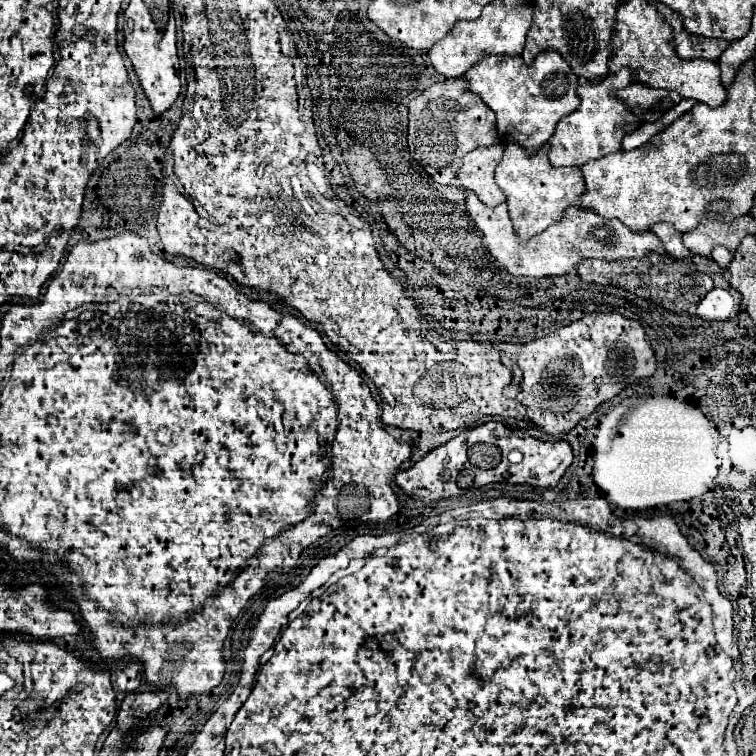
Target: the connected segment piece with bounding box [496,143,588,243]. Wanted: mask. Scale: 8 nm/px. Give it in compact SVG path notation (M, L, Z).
M506 143L504 157L496 167L496 183L508 197L506 205L520 243L526 243L530 237L542 233L552 223L558 223L568 207L588 209L580 201L582 193L586 191L582 171L576 167L552 167L548 163L548 151L550 147L544 145L540 151L530 155L526 149L516 147L516 143Z

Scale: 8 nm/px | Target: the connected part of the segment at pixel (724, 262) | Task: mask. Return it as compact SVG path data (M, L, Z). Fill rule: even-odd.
M716 247L716 249L712 251L712 255L710 255L710 259L716 261L720 267L728 267L730 261L732 261L732 257L734 257L734 255L732 255L726 247Z

